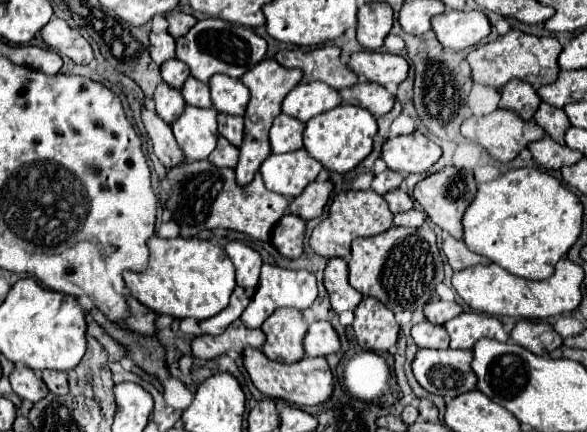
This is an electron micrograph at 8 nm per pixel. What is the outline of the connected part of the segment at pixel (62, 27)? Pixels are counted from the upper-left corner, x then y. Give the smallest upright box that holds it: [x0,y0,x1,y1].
[42,17,94,65]

